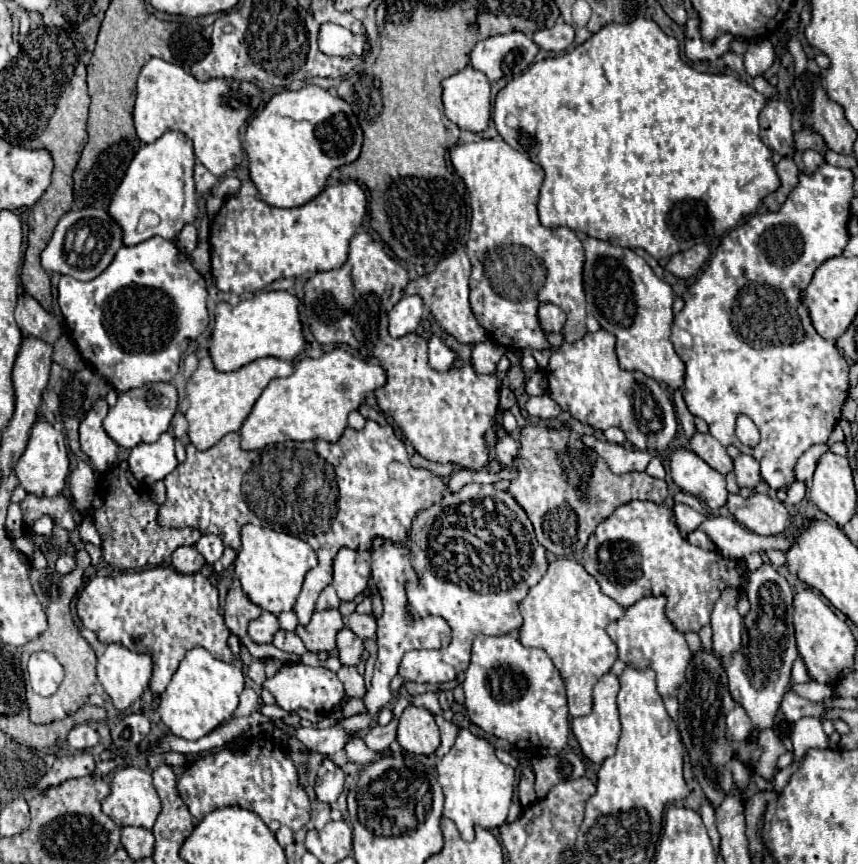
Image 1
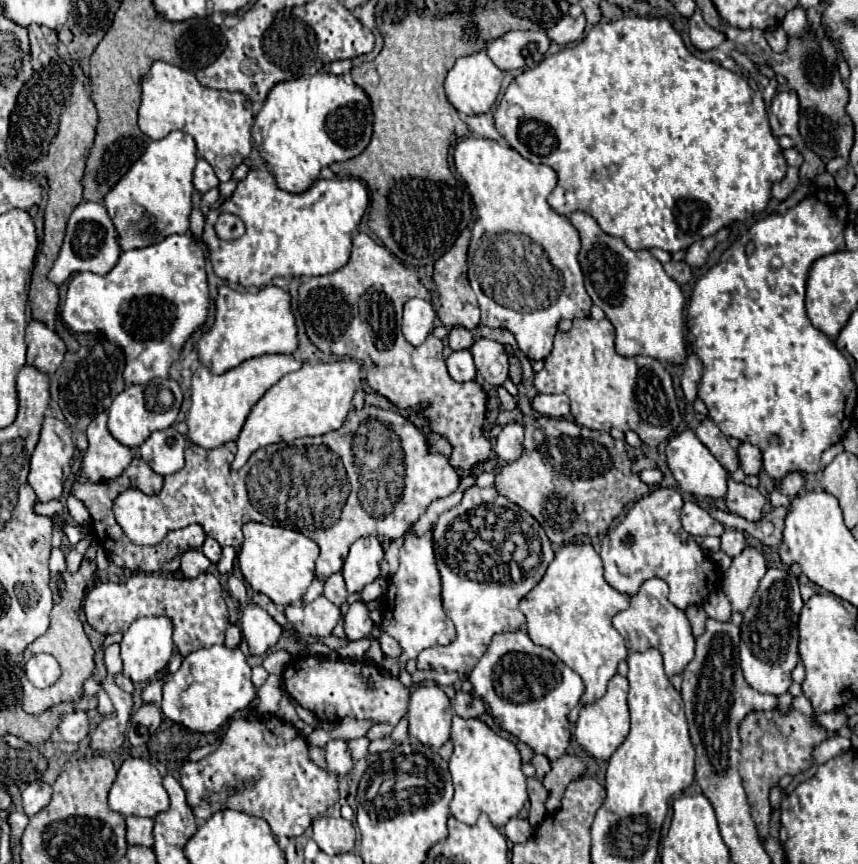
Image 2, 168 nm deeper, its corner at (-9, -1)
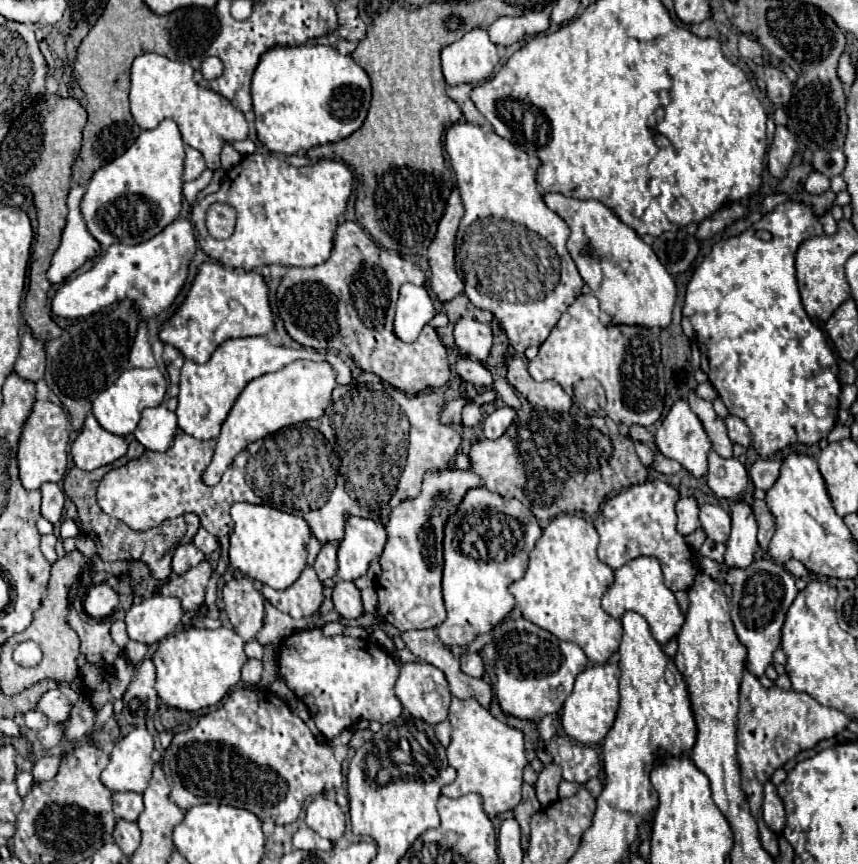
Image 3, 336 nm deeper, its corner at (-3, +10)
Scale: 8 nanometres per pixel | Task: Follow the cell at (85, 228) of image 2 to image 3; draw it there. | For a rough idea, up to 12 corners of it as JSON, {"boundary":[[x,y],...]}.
{"boundary":[[83,186],[67,196],[67,226],[47,278],[63,284],[99,244],[81,216]]}

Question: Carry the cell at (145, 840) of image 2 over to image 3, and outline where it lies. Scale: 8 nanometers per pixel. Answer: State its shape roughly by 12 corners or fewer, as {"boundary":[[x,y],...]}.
{"boundary":[[115,792],[113,812],[137,820],[143,812],[143,796]]}

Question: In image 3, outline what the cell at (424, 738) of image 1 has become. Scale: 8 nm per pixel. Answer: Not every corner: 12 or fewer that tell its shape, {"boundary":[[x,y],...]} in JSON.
{"boundary":[[405,662],[395,696],[411,716],[447,720],[445,674],[427,662]]}

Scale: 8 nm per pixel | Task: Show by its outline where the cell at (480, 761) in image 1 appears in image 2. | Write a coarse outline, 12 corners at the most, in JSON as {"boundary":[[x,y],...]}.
{"boundary":[[453,717],[451,815],[503,827],[527,801],[517,747]]}

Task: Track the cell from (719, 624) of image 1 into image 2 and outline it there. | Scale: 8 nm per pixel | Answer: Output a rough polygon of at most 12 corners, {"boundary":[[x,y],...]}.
{"boundary":[[753,547],[733,559],[723,593],[733,613],[747,611],[765,559]]}

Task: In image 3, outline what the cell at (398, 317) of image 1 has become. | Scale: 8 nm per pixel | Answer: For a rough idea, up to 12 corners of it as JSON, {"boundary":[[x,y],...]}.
{"boundary":[[403,284],[395,336],[415,342],[435,316],[423,286]]}

